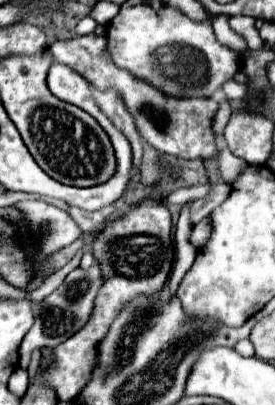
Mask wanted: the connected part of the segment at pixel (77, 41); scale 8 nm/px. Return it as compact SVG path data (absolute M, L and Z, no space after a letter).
M97 34L75 36L71 40L57 40L51 46L51 52L57 62L73 68L99 90L113 88L127 104L129 112L137 118L137 128L141 138L145 138L153 148L163 154L173 154L177 158L209 158L217 152L215 136L211 132L211 124L217 112L217 100L203 98L171 98L153 90L143 80L137 80L125 70L119 70L107 54L107 38Z

